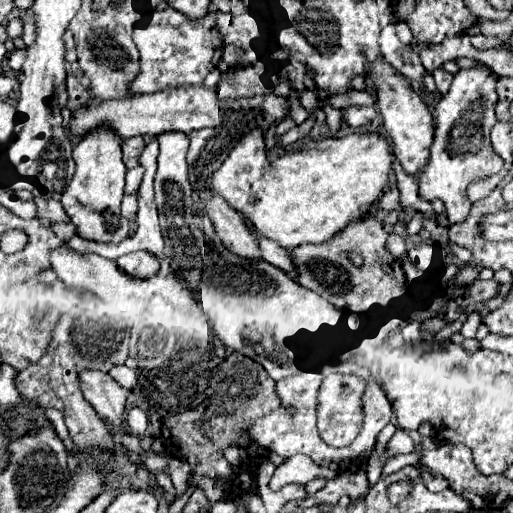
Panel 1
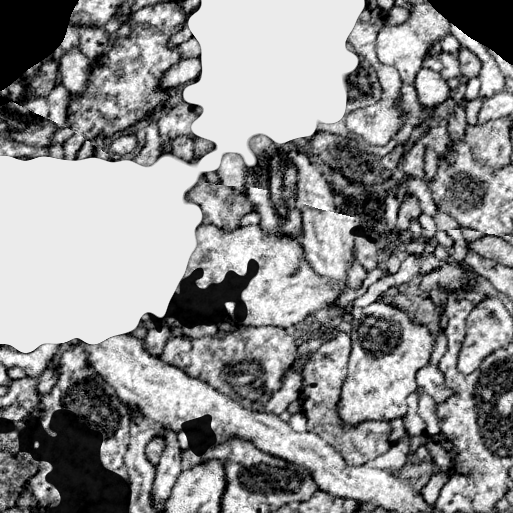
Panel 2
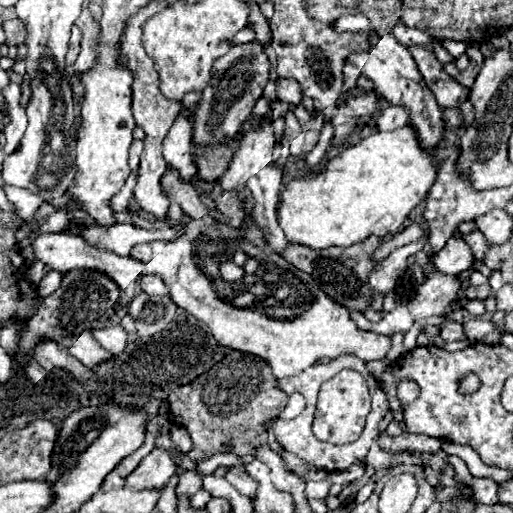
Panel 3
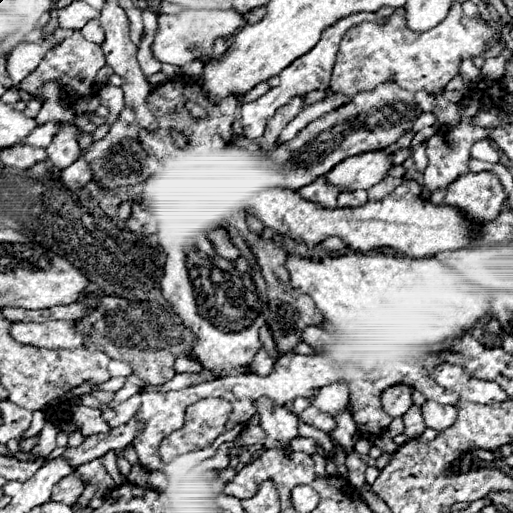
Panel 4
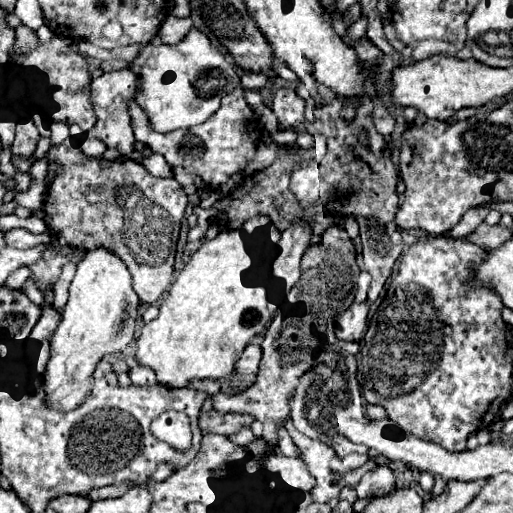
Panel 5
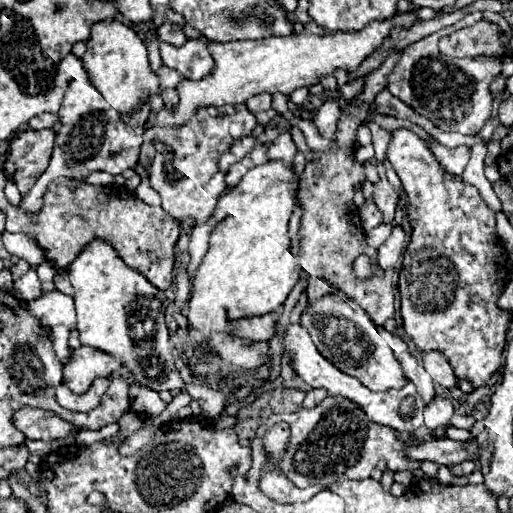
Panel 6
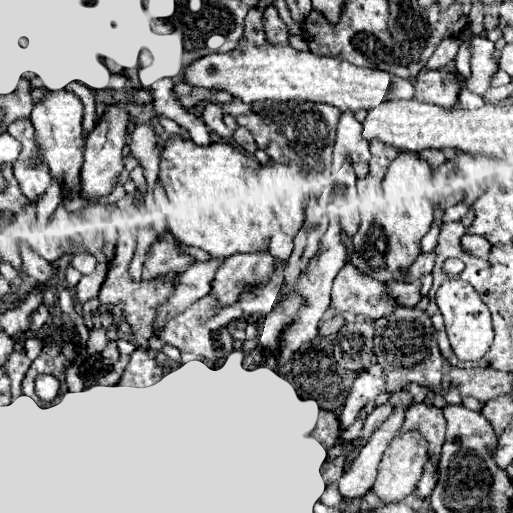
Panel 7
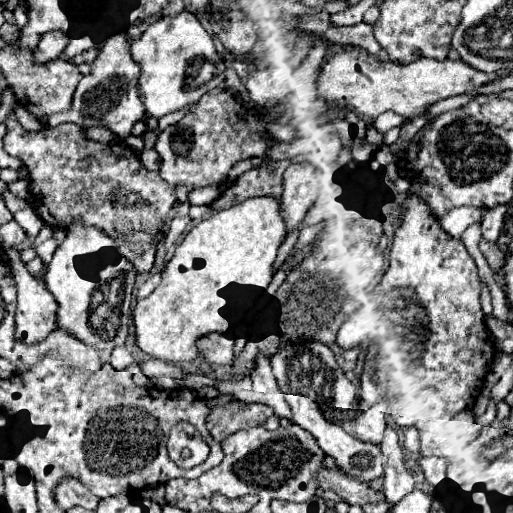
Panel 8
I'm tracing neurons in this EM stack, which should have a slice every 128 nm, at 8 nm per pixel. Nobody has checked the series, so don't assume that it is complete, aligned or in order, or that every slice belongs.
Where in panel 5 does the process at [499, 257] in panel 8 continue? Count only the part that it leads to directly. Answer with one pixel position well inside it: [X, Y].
[486, 236]

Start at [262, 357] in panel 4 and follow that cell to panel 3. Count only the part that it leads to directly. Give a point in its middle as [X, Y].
[399, 320]

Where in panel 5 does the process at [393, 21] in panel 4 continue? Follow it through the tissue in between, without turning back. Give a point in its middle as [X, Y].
[109, 94]

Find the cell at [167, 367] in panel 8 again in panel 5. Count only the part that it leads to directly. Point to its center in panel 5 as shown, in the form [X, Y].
[212, 388]

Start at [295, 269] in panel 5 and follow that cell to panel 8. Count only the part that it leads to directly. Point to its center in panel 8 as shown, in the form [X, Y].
[300, 183]

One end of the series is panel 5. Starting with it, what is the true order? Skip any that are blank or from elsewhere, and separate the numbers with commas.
5, 8, 6, 2, 7, 1, 3, 4

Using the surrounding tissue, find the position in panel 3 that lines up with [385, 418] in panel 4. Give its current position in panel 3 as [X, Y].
[471, 269]

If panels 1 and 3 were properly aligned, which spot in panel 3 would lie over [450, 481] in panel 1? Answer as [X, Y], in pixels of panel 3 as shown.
[449, 482]

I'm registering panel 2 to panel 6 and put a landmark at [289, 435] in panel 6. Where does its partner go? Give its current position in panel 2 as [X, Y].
[359, 123]

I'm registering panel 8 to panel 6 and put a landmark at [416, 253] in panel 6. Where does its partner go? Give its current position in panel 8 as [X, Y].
[394, 300]

